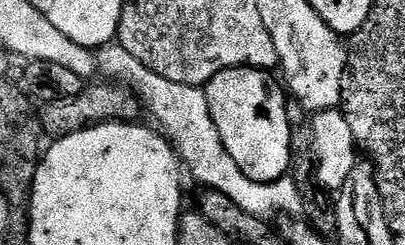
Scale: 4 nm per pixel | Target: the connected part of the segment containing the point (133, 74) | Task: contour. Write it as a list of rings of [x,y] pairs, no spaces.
[[[117,42],[105,44],[94,52],[94,66],[99,73],[103,72],[110,82],[121,82],[138,95],[142,107],[155,120],[163,136],[170,141],[170,147],[178,154],[185,171],[199,180],[203,189],[220,191],[232,198],[237,206],[252,215],[273,218],[277,212],[298,214],[302,211],[300,194],[296,190],[293,179],[273,180],[271,184],[261,184],[245,176],[232,162],[232,154],[224,146],[220,134],[216,130],[216,122],[212,122],[212,110],[208,110],[208,98],[205,87],[184,82],[168,82],[168,78],[160,78],[152,70],[145,68],[140,61],[132,58],[128,50]]]

